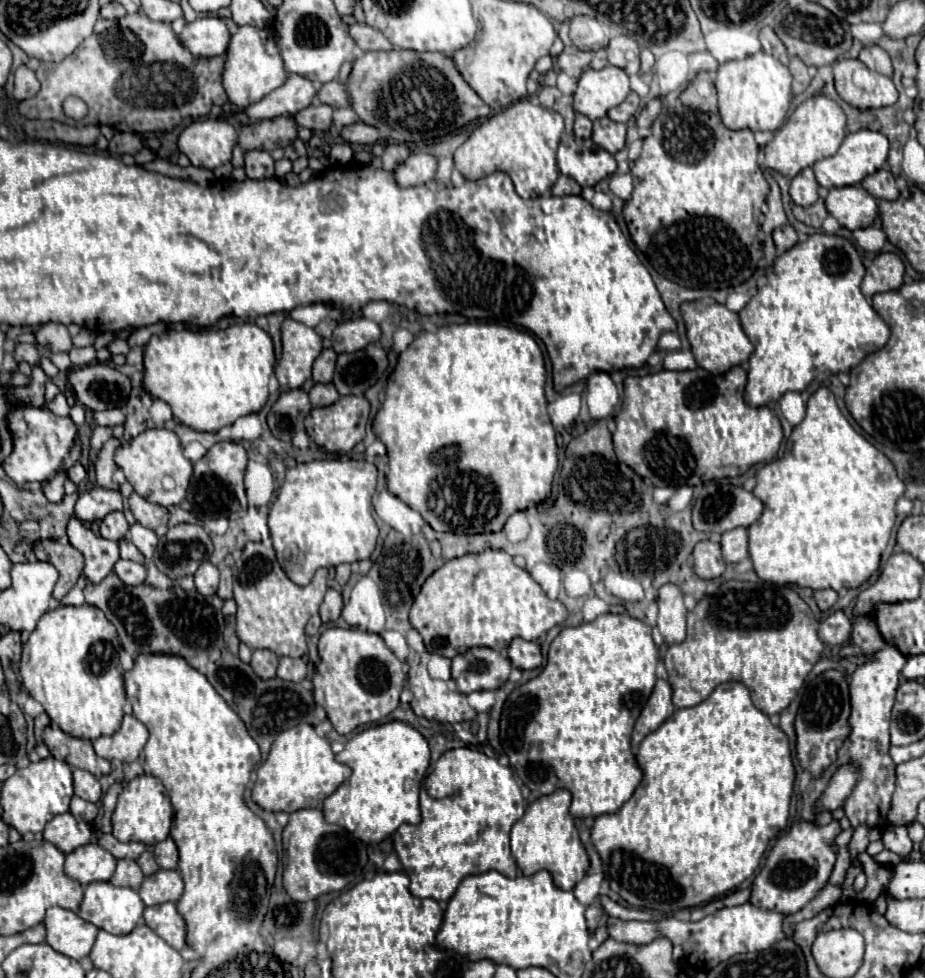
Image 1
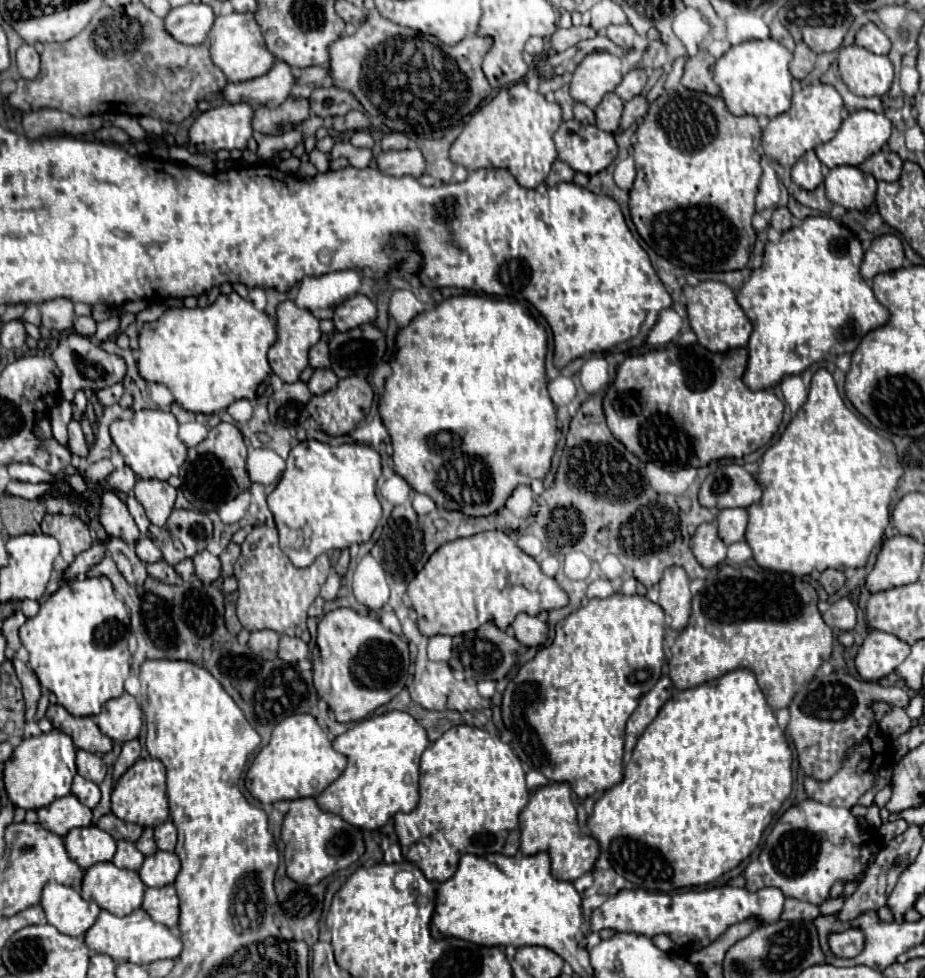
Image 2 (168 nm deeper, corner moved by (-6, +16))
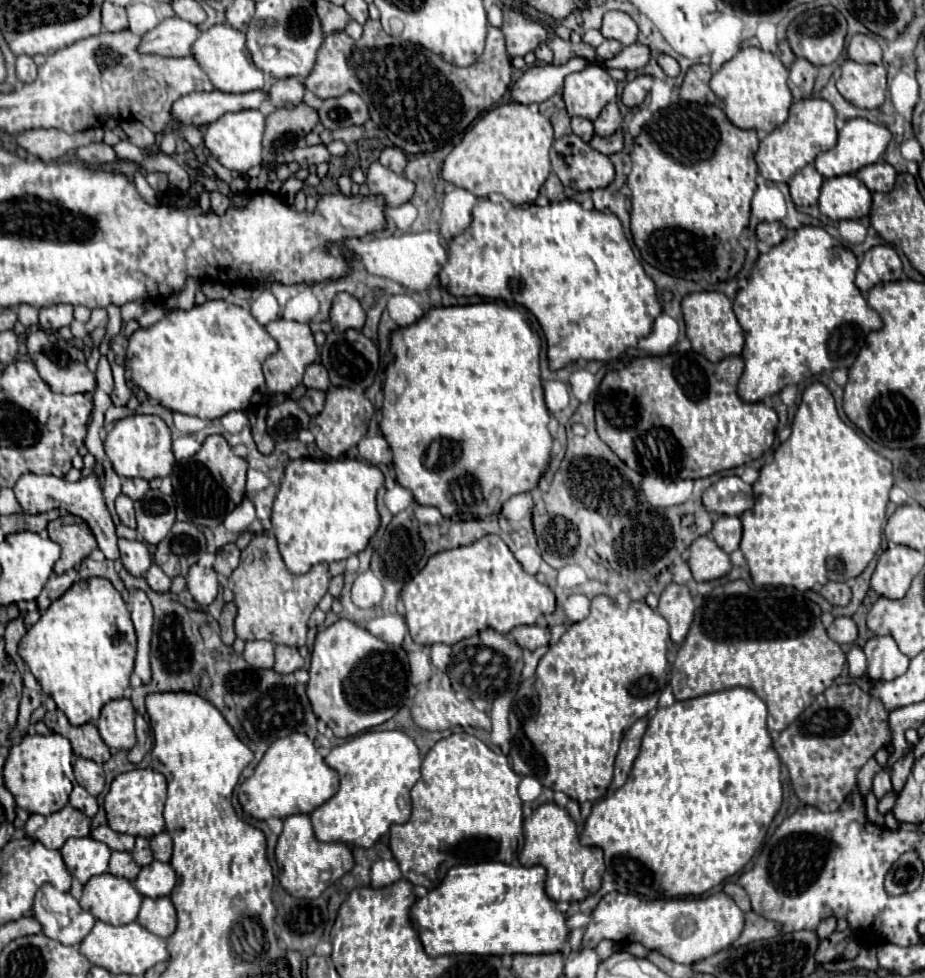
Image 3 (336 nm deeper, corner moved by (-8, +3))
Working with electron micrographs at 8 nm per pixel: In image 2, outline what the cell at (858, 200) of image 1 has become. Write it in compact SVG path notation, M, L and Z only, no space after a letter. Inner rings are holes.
M838 166L824 178L826 198L846 210L868 210L874 204L876 180L856 166Z

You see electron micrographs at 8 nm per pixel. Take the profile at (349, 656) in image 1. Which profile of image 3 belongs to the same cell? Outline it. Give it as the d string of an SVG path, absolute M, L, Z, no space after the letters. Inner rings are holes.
M340 619L318 631L306 693L316 717L326 721L336 737L358 735L394 717L406 703L406 687L406 659L400 659L392 645L370 635L364 627Z

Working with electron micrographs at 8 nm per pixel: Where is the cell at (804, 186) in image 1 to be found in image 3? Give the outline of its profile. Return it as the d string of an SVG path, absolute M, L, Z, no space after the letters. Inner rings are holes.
M806 165L788 183L792 201L796 205L814 205L814 203L818 203L822 181L824 181L824 177L814 169L814 165Z

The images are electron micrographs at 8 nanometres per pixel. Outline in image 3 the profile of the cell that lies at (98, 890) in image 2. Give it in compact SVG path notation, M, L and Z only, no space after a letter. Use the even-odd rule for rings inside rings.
M110 873L96 875L84 885L80 907L110 925L126 925L138 917L142 895L136 887Z

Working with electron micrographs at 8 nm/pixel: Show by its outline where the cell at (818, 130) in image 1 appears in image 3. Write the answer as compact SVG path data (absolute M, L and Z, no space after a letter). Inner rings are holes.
M804 99L790 107L790 117L784 125L776 127L766 139L760 141L760 149L756 153L756 165L762 173L762 177L770 181L790 181L792 175L796 175L800 169L804 169L808 163L814 163L816 155L830 151L836 147L838 129L836 129L836 111L834 107L824 99Z

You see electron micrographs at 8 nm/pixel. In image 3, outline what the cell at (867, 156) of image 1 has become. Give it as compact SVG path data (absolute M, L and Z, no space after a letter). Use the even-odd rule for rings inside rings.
M852 119L852 121L846 121L844 129L838 133L838 145L832 151L820 153L816 157L816 169L818 169L818 173L822 177L828 177L828 179L830 177L836 177L836 175L856 173L858 169L876 163L884 155L890 139L892 139L892 133L884 125L870 123L868 119Z

